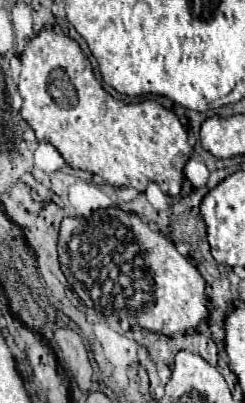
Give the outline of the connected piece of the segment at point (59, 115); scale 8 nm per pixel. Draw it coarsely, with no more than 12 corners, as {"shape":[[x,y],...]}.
{"shape":[[42,28],[20,116],[68,166],[180,194],[192,146],[154,100],[112,98]]}

